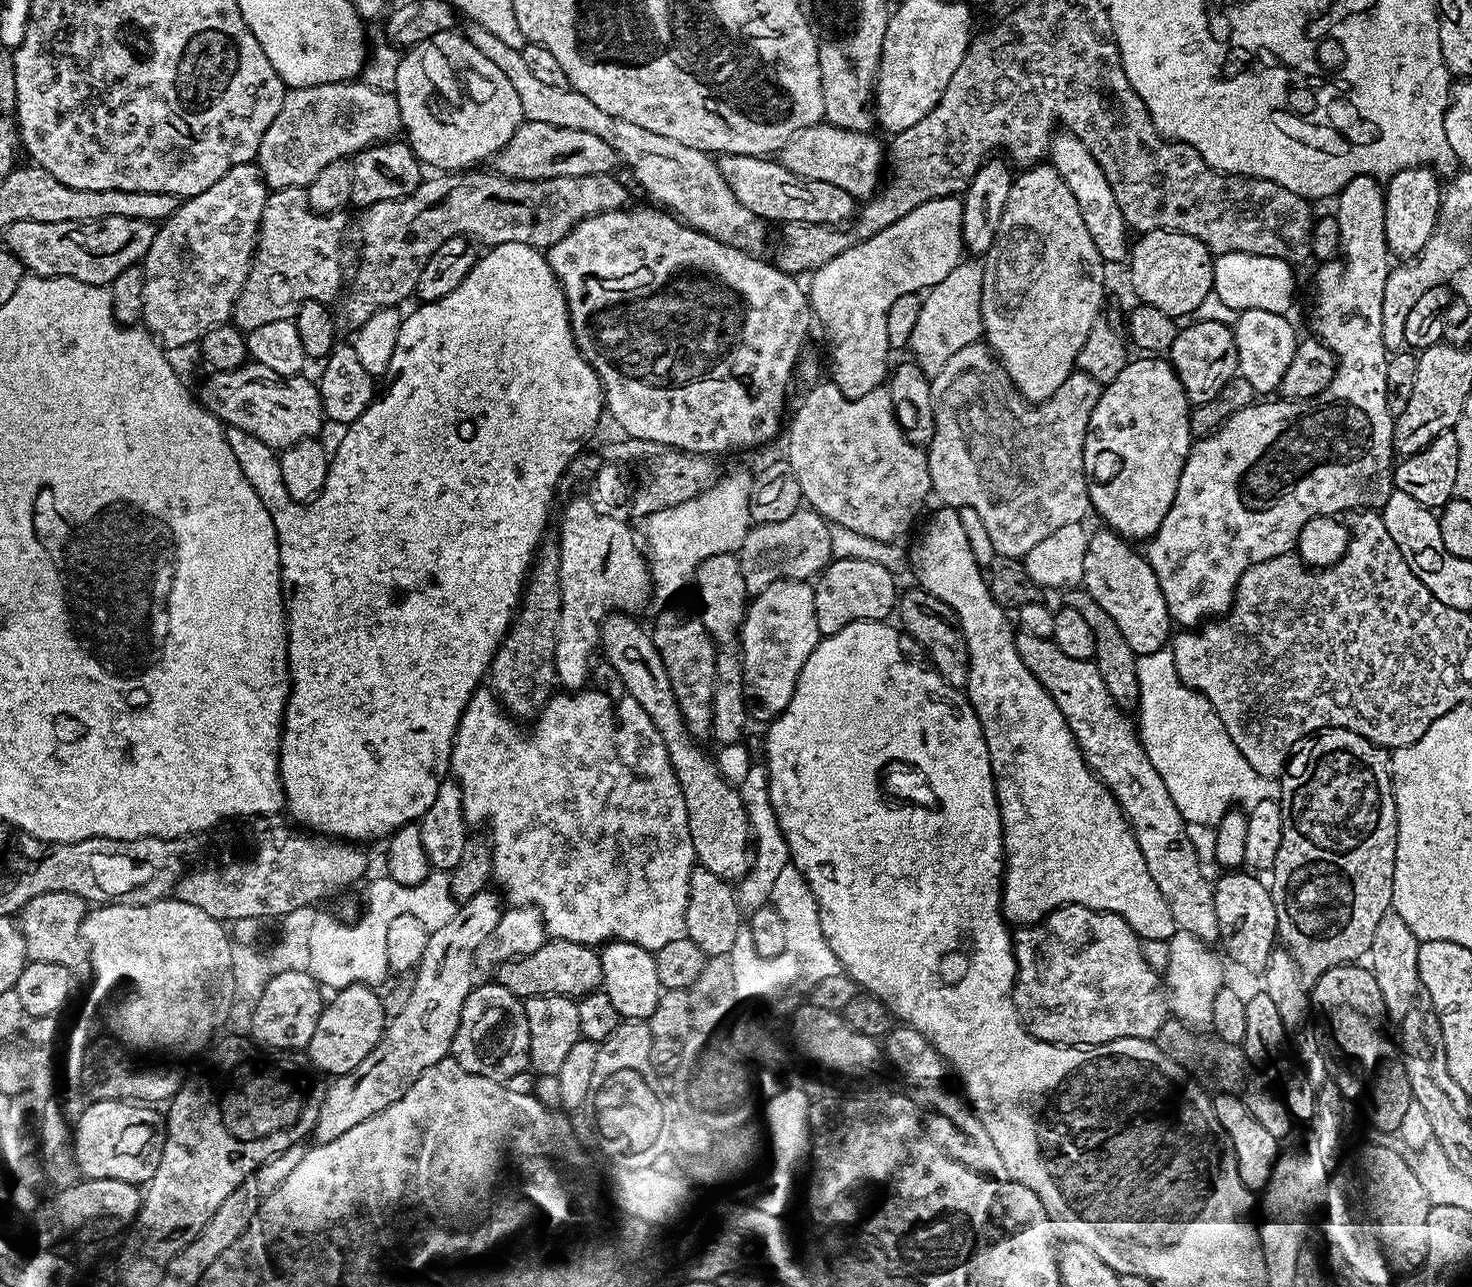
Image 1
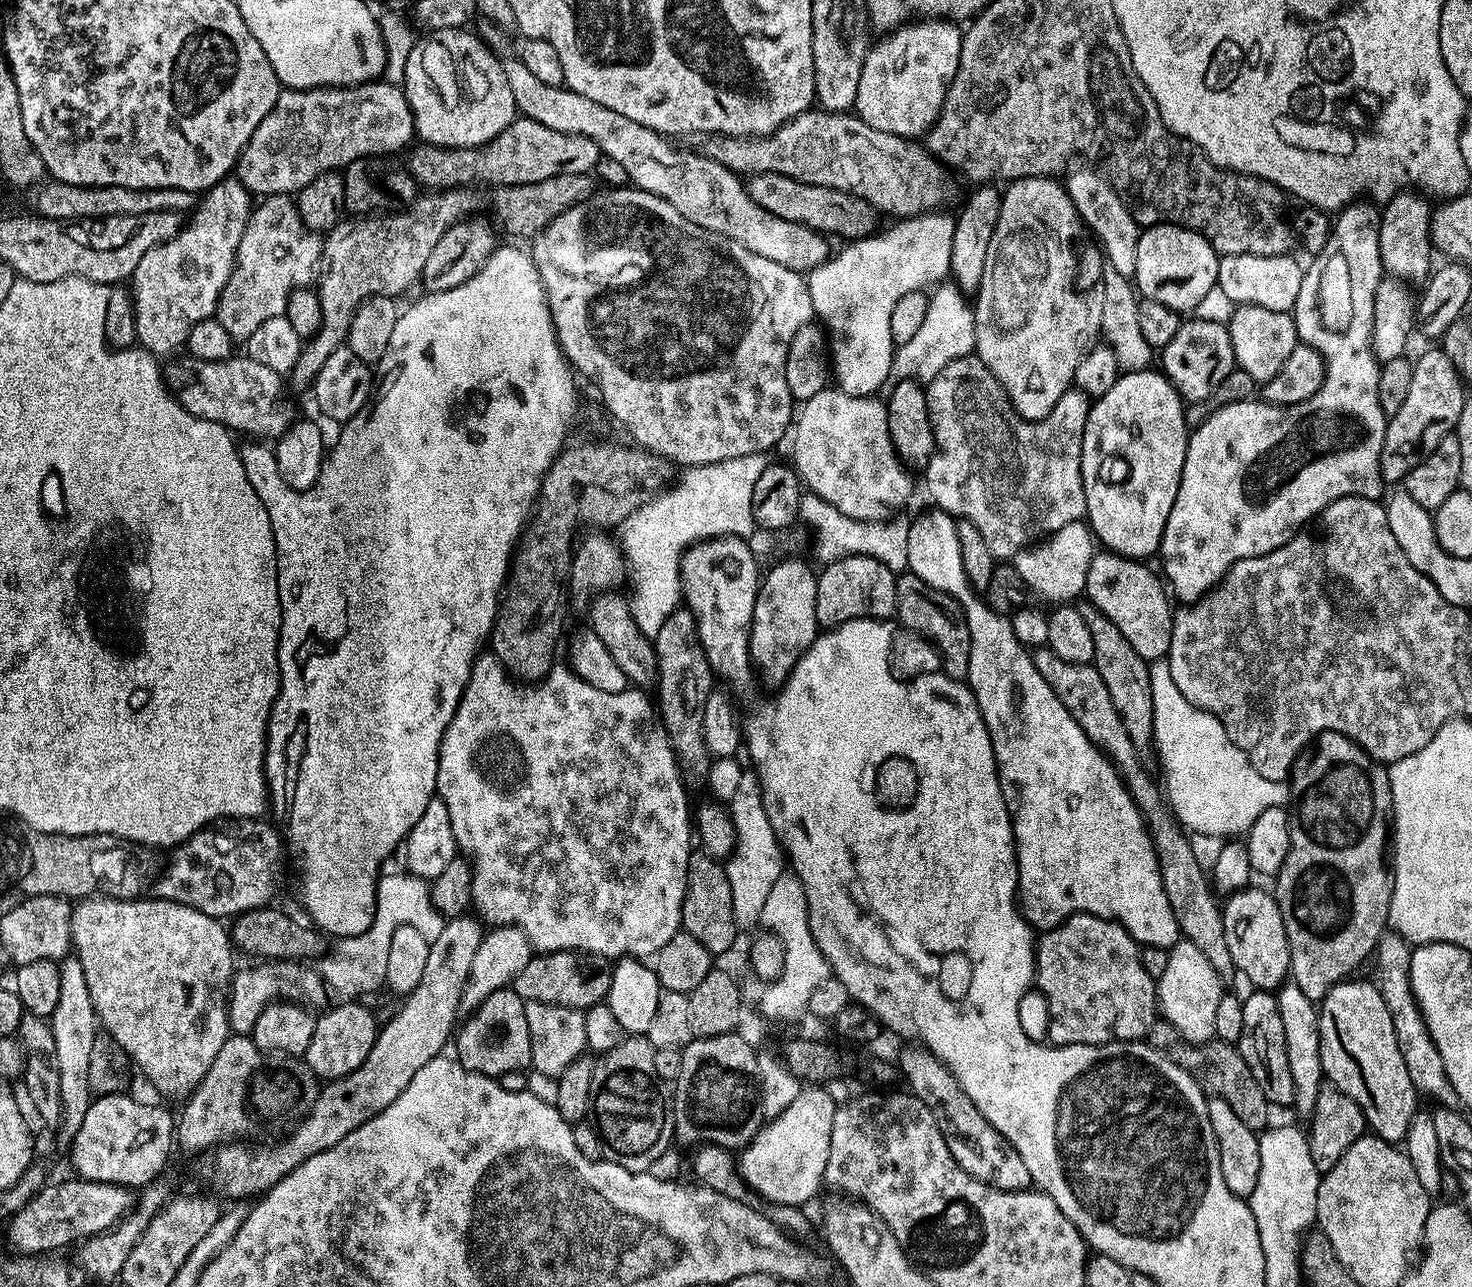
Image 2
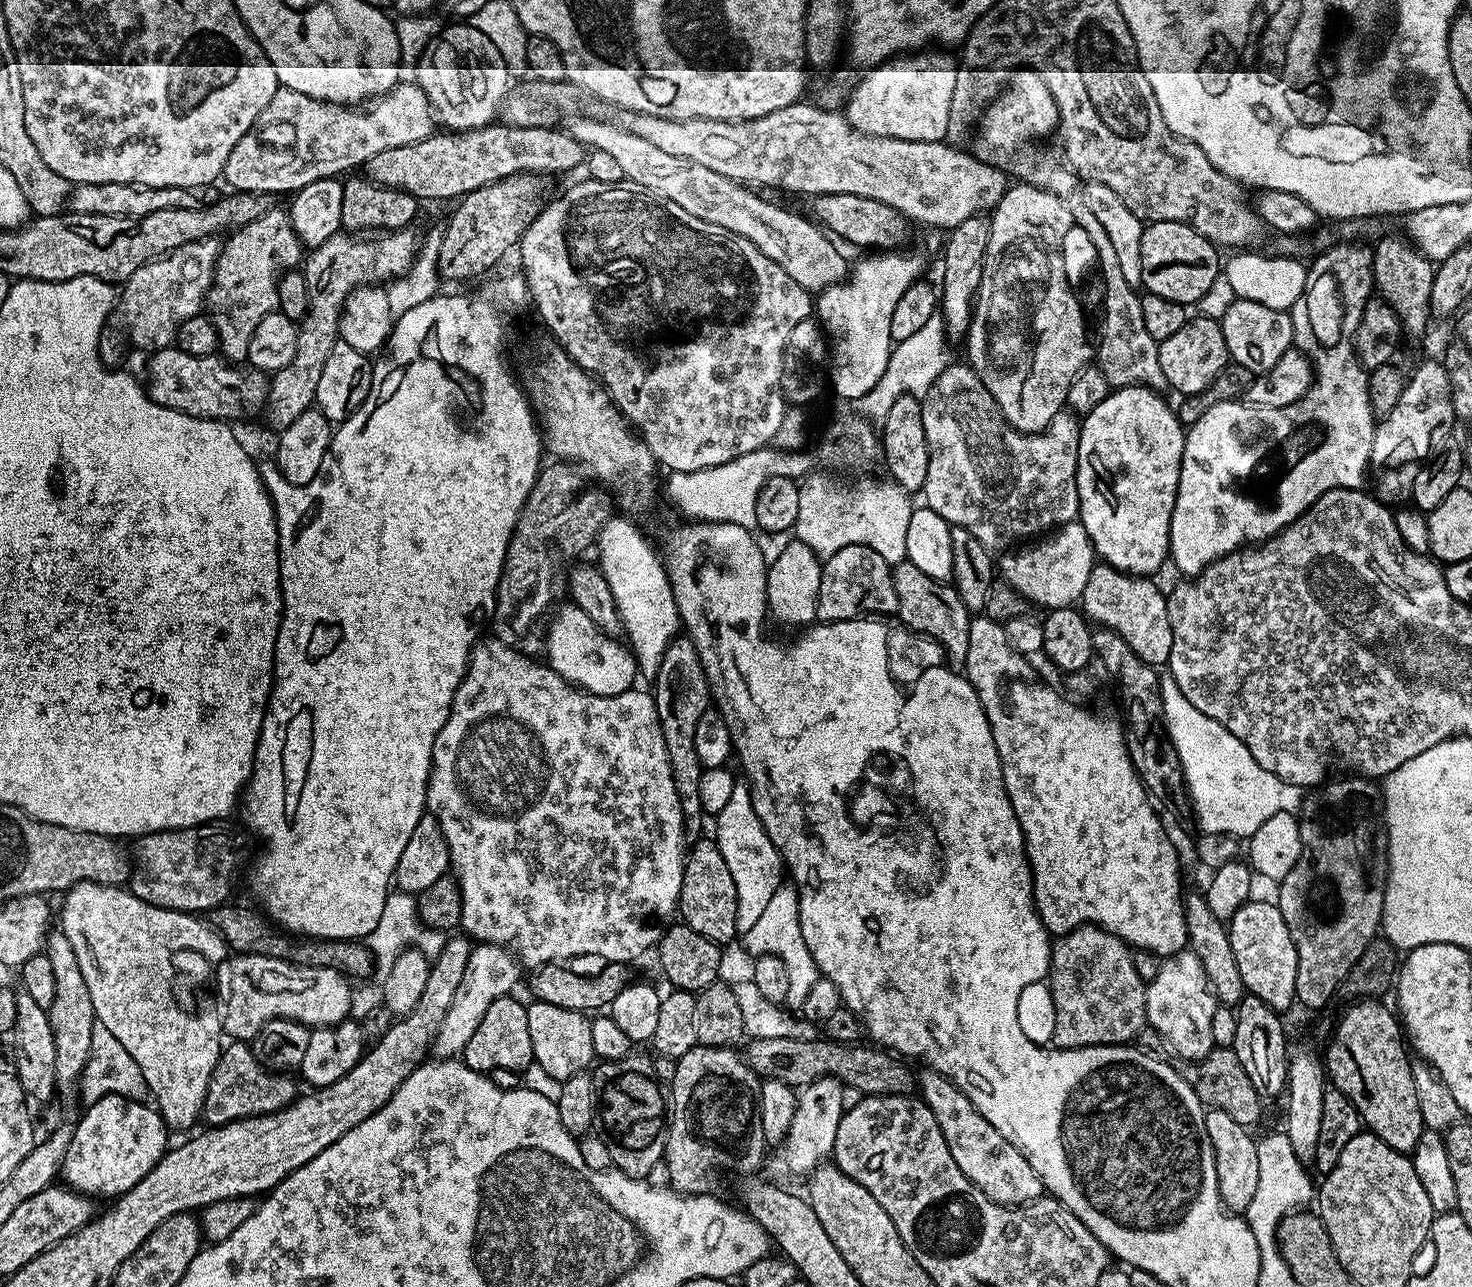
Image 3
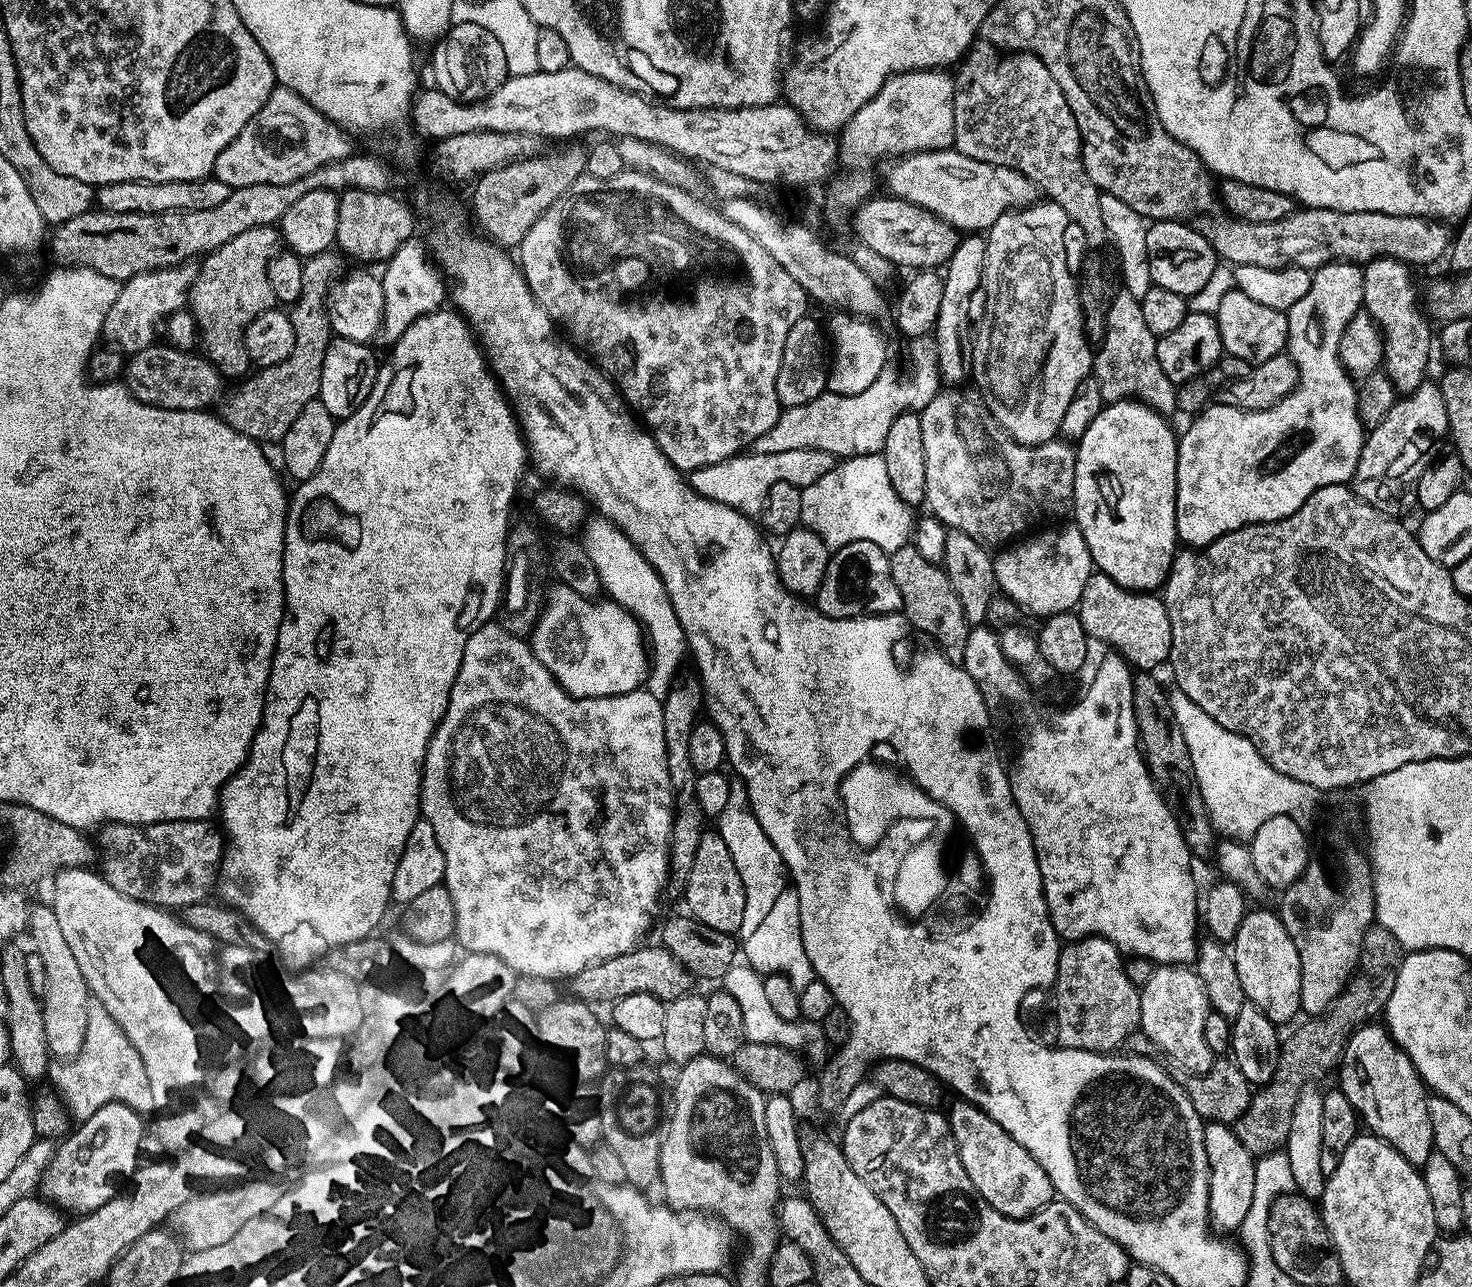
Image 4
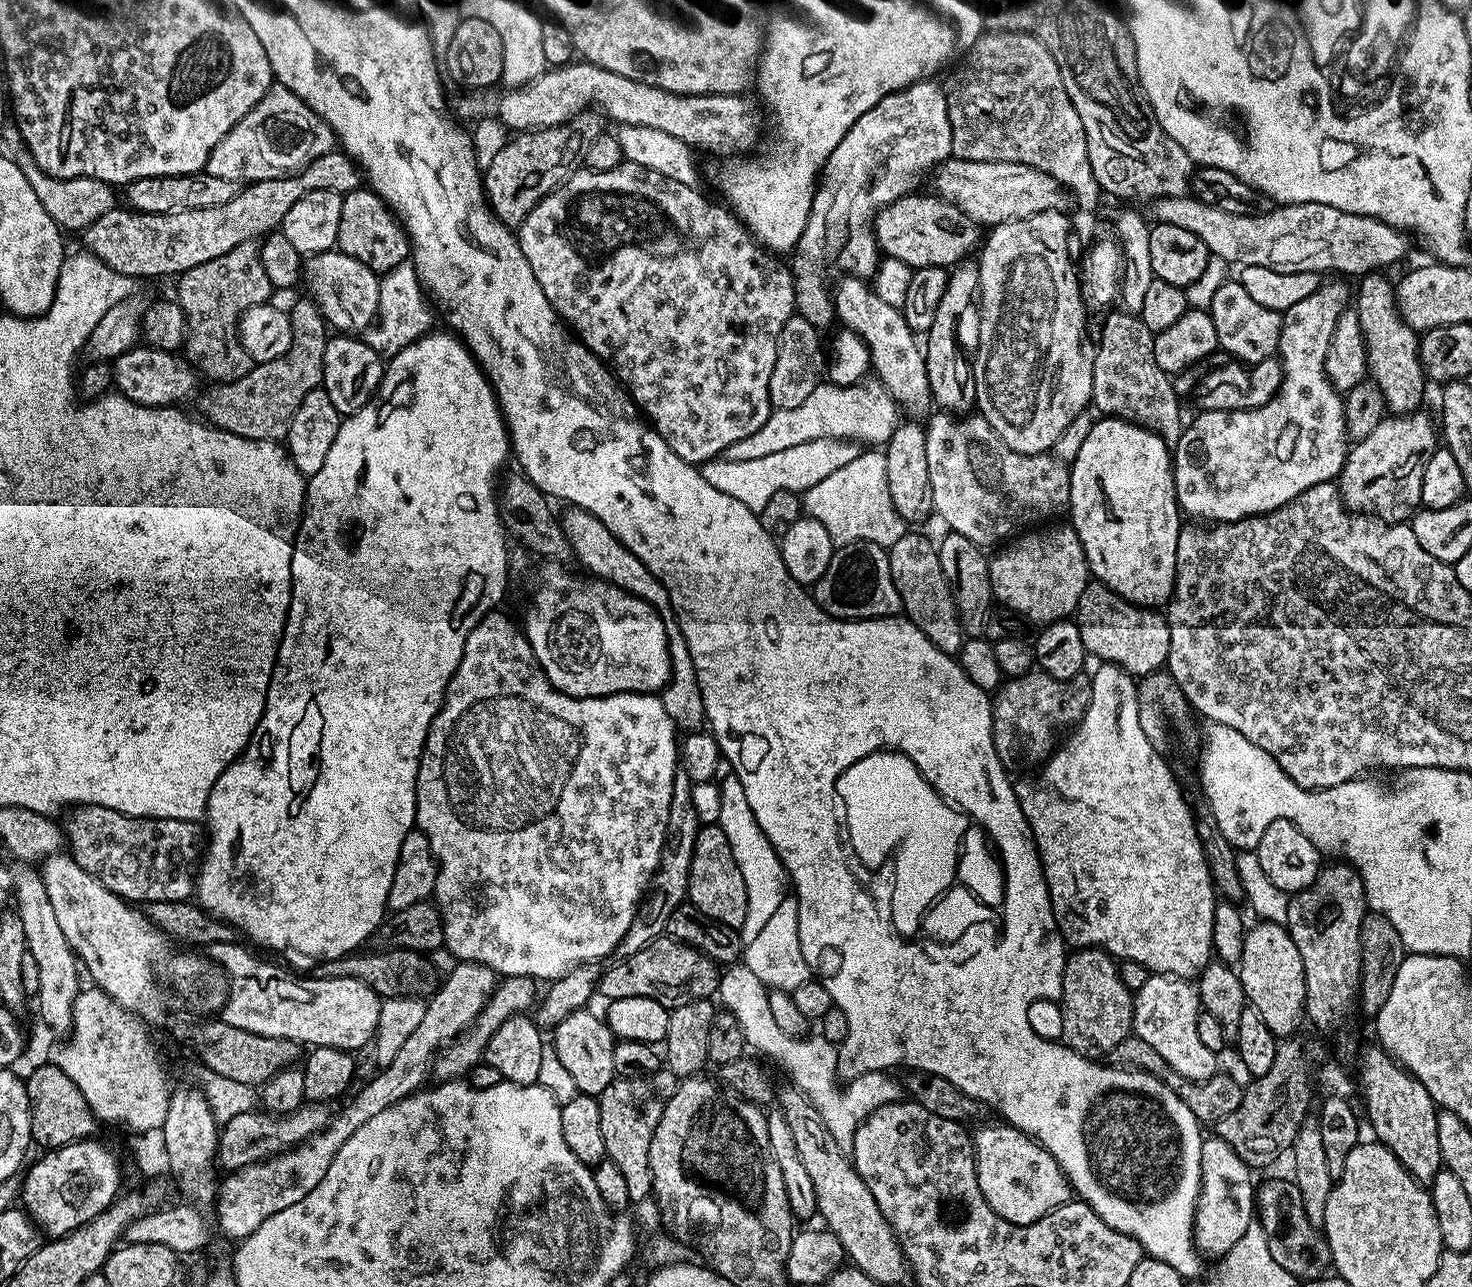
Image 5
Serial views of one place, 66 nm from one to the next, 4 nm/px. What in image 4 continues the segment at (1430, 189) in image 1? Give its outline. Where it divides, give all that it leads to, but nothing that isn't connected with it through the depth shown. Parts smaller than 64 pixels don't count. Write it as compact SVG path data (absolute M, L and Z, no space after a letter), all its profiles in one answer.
M1383 256L1377 260L1370 260L1363 265L1364 282L1362 286L1362 294L1364 302L1363 311L1369 312L1372 321L1380 328L1384 337L1384 363L1382 370L1390 378L1390 382L1394 382L1397 393L1407 394L1418 390L1420 384L1425 383L1428 372L1428 359L1432 356L1432 348L1434 352L1434 328L1430 323L1429 317L1426 315L1425 309L1422 307L1422 296L1416 293L1416 280L1412 277L1413 269L1407 264L1403 264L1400 260L1395 260L1389 256Z

